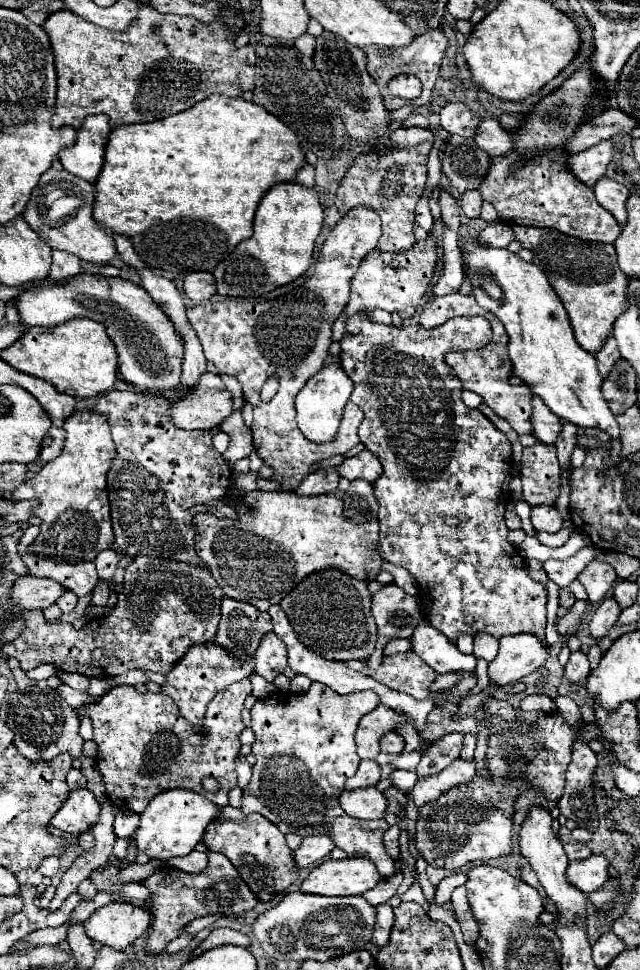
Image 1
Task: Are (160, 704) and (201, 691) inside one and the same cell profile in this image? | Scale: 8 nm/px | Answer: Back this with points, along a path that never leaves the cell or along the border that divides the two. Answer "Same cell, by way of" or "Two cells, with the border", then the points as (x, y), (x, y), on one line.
Two cells, with the border (161, 692), (172, 698), (172, 701), (179, 707), (182, 717), (185, 717), (186, 721), (189, 721), (197, 730), (202, 731)

